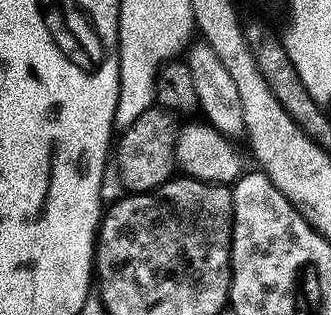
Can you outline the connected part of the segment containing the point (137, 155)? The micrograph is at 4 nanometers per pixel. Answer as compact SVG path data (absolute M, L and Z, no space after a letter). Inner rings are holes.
M152 107L137 117L136 122L118 134L113 149L113 167L117 172L122 188L128 194L152 193L157 187L170 181L176 172L175 134L177 121L162 107ZM120 136L120 137L119 137Z

